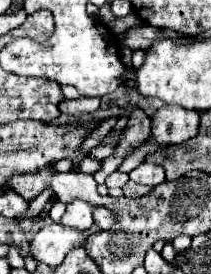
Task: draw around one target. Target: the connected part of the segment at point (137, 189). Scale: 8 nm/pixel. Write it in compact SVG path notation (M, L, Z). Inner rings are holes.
M129 181L125 187L123 187L123 195L125 197L141 197L141 195L147 195L151 189L145 187L145 185L137 185L133 181Z

